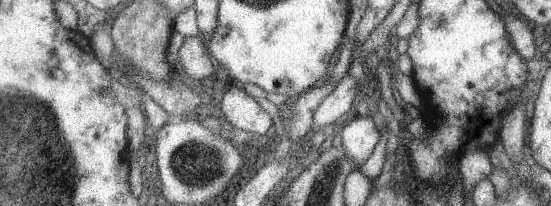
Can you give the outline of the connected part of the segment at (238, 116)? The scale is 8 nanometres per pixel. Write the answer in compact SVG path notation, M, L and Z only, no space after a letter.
M228 86L222 111L235 128L251 131L259 138L264 138L274 127L272 115L260 105L258 98L252 97L242 86Z

